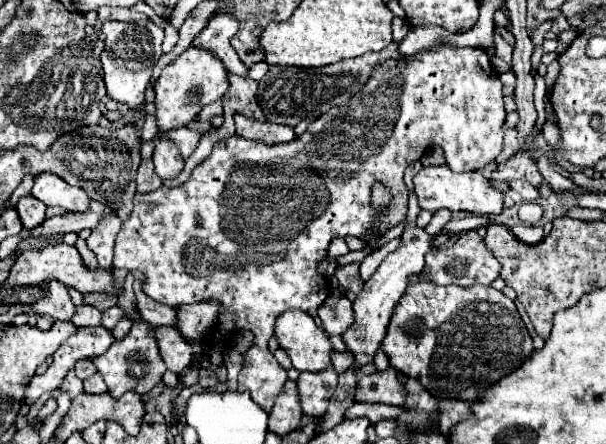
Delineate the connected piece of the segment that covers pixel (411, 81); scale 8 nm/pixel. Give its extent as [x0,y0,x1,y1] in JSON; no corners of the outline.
[87,43,505,411]

